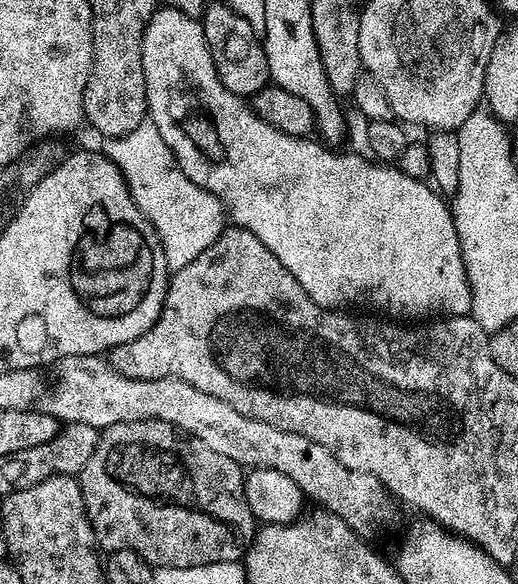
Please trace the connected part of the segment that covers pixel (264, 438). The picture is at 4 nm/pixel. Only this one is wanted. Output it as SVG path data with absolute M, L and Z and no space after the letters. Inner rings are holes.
M100 355L68 356L55 365L57 381L52 381L51 391L39 401L40 411L51 414L62 425L86 424L98 430L115 426L119 422L140 420L162 420L182 428L187 434L202 440L211 450L231 458L231 462L246 469L270 468L287 474L291 482L301 487L301 492L326 512L334 512L355 534L362 538L373 538L381 523L389 516L391 497L370 472L351 470L331 454L319 442L303 438L303 434L291 434L279 430L279 426L267 426L255 418L239 414L239 410L227 406L203 390L195 390L182 380L175 378L127 378L113 369L108 359Z

